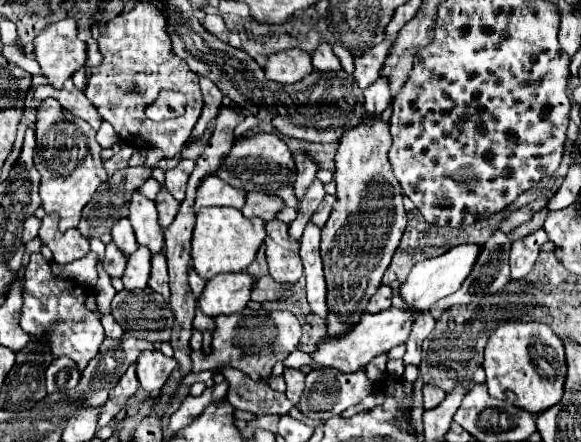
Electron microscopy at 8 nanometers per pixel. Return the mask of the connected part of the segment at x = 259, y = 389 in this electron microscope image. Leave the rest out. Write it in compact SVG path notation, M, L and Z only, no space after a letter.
M219 366L217 370L229 382L227 400L239 410L249 410L255 416L287 416L295 408L283 392L271 390L265 380L251 380L231 366Z

